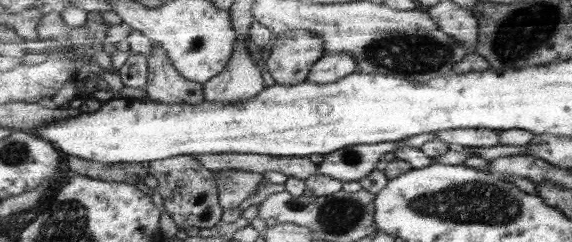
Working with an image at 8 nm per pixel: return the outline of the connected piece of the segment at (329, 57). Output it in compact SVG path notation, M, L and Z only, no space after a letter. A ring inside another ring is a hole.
M327 52L315 63L307 80L319 84L331 84L356 72L359 72L359 61L356 61L350 53Z

